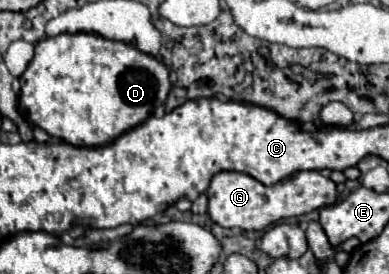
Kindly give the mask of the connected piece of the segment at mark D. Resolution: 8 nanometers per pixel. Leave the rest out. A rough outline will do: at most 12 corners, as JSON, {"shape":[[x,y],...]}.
{"shape":[[98,34],[42,38],[30,124],[110,144],[166,102],[158,58]]}

